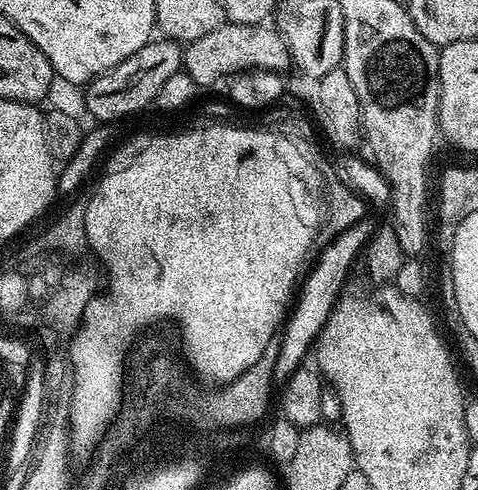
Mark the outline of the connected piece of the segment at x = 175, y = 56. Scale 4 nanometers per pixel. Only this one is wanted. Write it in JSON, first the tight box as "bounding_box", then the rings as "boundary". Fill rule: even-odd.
{"bounding_box":[84,39,183,123],"boundary":[[[150,39],[135,55],[123,59],[111,71],[99,75],[84,86],[85,109],[97,123],[117,123],[120,117],[129,117],[132,113],[141,113],[148,105],[152,106],[159,95],[159,87],[170,75],[182,72],[183,49],[172,39]]]}

